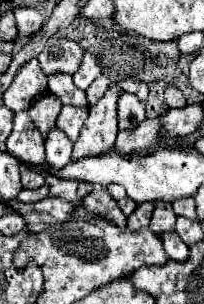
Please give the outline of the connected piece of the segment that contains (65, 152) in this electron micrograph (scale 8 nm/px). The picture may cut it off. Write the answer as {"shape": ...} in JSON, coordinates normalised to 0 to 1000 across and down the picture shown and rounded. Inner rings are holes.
{"shape":[[[260,421],[221,461],[221,507],[230,507],[230,546],[240,553],[309,553],[348,526],[348,487],[328,447],[299,447],[279,421]]]}

